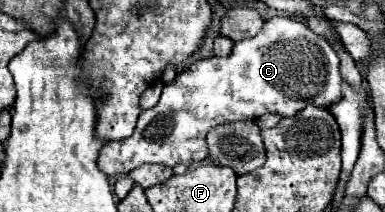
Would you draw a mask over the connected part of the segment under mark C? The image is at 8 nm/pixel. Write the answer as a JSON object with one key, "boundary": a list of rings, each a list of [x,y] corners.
{"boundary":[[[272,17],[264,23],[262,31],[252,37],[238,41],[228,57],[208,57],[188,65],[176,75],[176,79],[164,85],[160,101],[140,113],[134,133],[124,141],[106,143],[98,157],[98,167],[106,175],[128,175],[132,169],[144,163],[162,163],[174,167],[176,163],[194,163],[208,157],[206,135],[210,129],[222,123],[258,119],[266,113],[280,113],[282,117],[292,117],[308,105],[330,107],[340,99],[340,59],[326,37],[312,33],[304,23],[292,17]]]}

